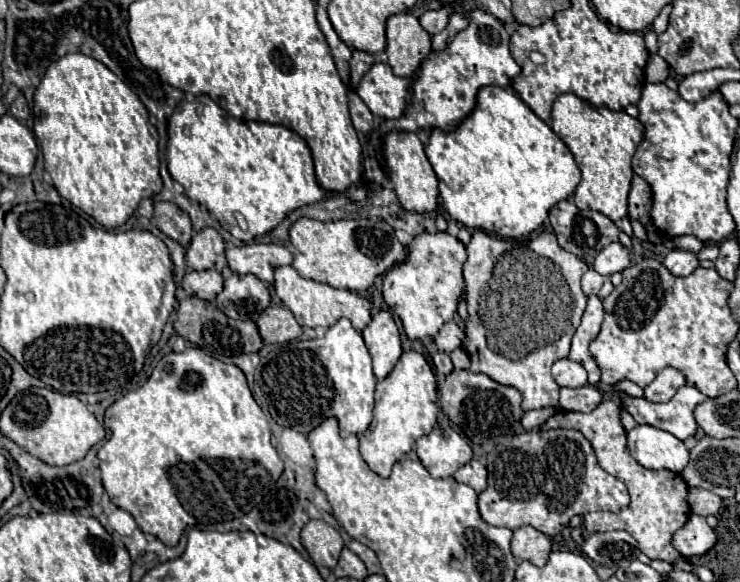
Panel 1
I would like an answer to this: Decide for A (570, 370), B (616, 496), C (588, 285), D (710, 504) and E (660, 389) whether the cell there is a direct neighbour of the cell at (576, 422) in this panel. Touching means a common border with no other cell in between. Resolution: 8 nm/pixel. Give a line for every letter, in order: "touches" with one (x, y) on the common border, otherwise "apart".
A: apart
B: touches (598, 465)
C: apart
D: touches (686, 501)
E: apart

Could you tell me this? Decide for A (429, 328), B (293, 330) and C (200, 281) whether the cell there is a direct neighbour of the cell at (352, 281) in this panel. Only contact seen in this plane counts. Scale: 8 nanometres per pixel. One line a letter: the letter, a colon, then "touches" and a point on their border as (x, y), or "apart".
A: touches (398, 262)
B: apart
C: apart

